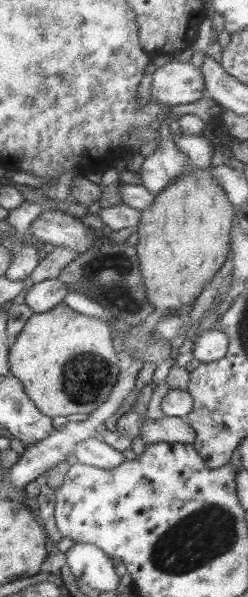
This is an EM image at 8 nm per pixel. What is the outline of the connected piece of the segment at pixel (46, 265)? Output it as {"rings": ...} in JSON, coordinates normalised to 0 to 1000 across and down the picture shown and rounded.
{"rings":[[[214,415],[173,434],[157,434],[125,459],[93,469],[101,471],[101,479],[117,484],[129,476],[169,469],[230,467],[238,456],[302,434],[319,424],[327,422],[302,422],[302,419],[278,419],[278,415]]]}

